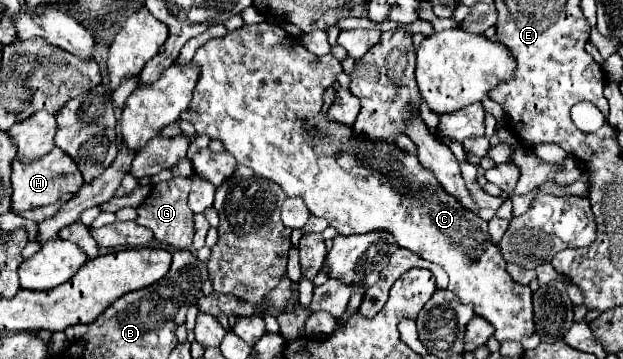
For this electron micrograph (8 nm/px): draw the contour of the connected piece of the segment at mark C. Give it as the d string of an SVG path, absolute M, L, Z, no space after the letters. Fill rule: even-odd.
M263 22L263 24L253 24L253 26L243 26L239 30L233 30L229 32L225 38L219 38L219 40L209 40L207 44L203 44L195 58L193 58L193 64L197 64L201 68L201 78L199 78L193 98L191 100L190 107L181 114L181 120L187 120L195 126L197 134L205 134L209 138L219 138L223 144L225 144L225 150L239 162L239 164L245 164L249 168L255 170L255 174L263 176L263 178L269 178L273 180L275 184L279 184L283 188L283 192L287 196L301 196L305 206L311 210L311 214L319 216L319 218L325 218L329 222L329 226L333 226L339 234L343 236L351 236L351 234L367 234L367 232L373 232L373 230L383 230L383 232L389 232L393 234L395 242L399 248L407 248L415 254L419 254L421 258L429 260L429 262L435 262L439 266L445 268L447 276L449 276L449 290L453 294L459 296L459 300L463 304L471 304L475 314L485 318L487 322L493 324L495 328L495 338L499 342L503 340L521 340L525 336L531 336L535 332L535 326L533 326L533 306L531 306L531 288L529 286L519 286L517 282L513 282L505 270L505 260L499 252L499 248L493 244L493 240L489 238L489 232L487 232L487 222L481 220L473 210L465 210L465 206L461 206L461 202L457 202L457 198L453 198L451 194L447 194L443 190L443 186L437 182L437 178L433 178L433 172L431 170L425 170L421 168L417 156L413 154L407 154L403 152L401 148L395 146L395 142L385 142L385 140L371 140L371 138L361 138L361 136L353 136L353 128L349 126L341 126L339 122L333 122L329 120L323 112L321 112L321 106L323 105L323 93L325 88L331 87L336 81L337 74L341 72L341 64L339 60L333 56L333 54L327 54L327 56L315 56L311 54L297 38L289 36L281 26L277 24L269 24L269 22Z

